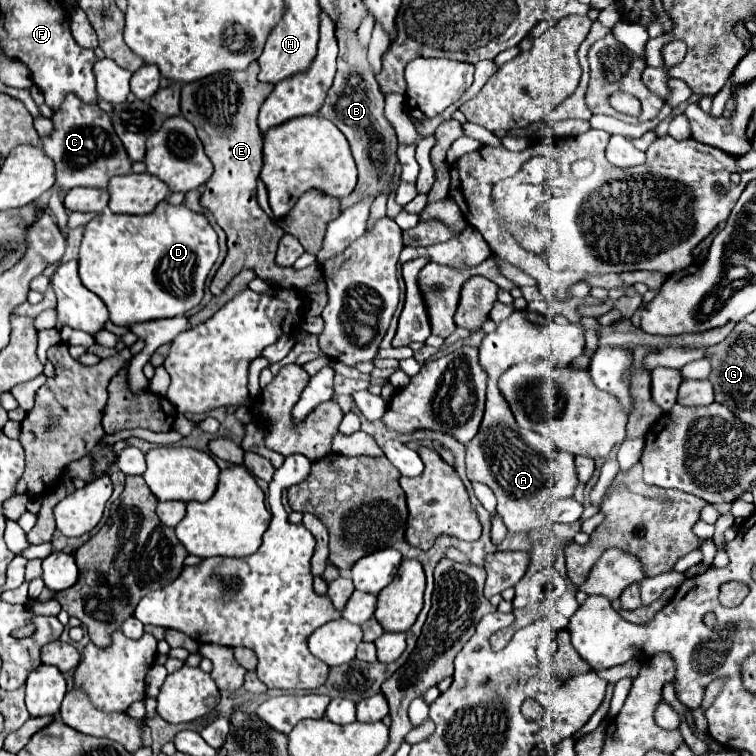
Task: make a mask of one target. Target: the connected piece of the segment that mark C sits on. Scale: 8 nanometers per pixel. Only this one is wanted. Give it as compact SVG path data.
M68 95L62 109L52 117L54 133L42 137L42 149L56 163L56 183L62 189L74 187L108 187L108 179L114 175L130 175L132 161L126 155L122 141L118 139L110 117L96 105L84 105L76 95Z

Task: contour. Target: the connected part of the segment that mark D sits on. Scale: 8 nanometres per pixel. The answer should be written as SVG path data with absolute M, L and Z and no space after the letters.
M162 201L148 215L116 215L112 211L104 211L92 219L84 229L80 245L80 279L86 289L106 303L112 323L130 327L134 323L178 317L200 305L204 297L204 281L216 259L218 235L210 227L208 219L184 205L170 205Z

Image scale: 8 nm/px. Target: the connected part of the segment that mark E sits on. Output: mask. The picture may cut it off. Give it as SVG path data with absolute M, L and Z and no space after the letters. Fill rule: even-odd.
M252 63L246 71L224 71L182 87L182 117L196 127L198 137L204 143L204 151L214 165L214 173L204 183L200 193L200 205L214 215L216 223L228 237L228 255L212 279L212 295L220 295L230 279L244 269L252 269L256 277L282 289L302 291L322 279L320 265L295 270L292 267L278 267L274 261L276 247L284 231L276 227L256 203L256 181L262 169L262 133L256 125L256 117L274 87L260 83L256 75L258 63Z

